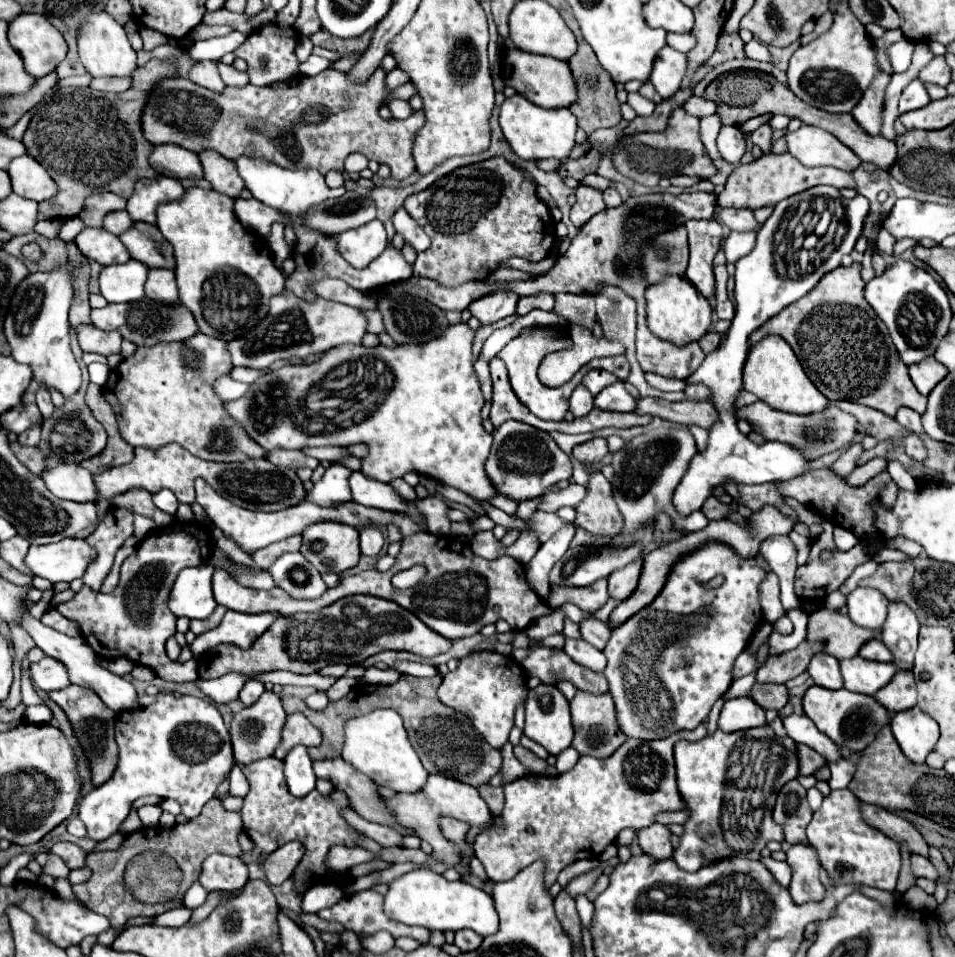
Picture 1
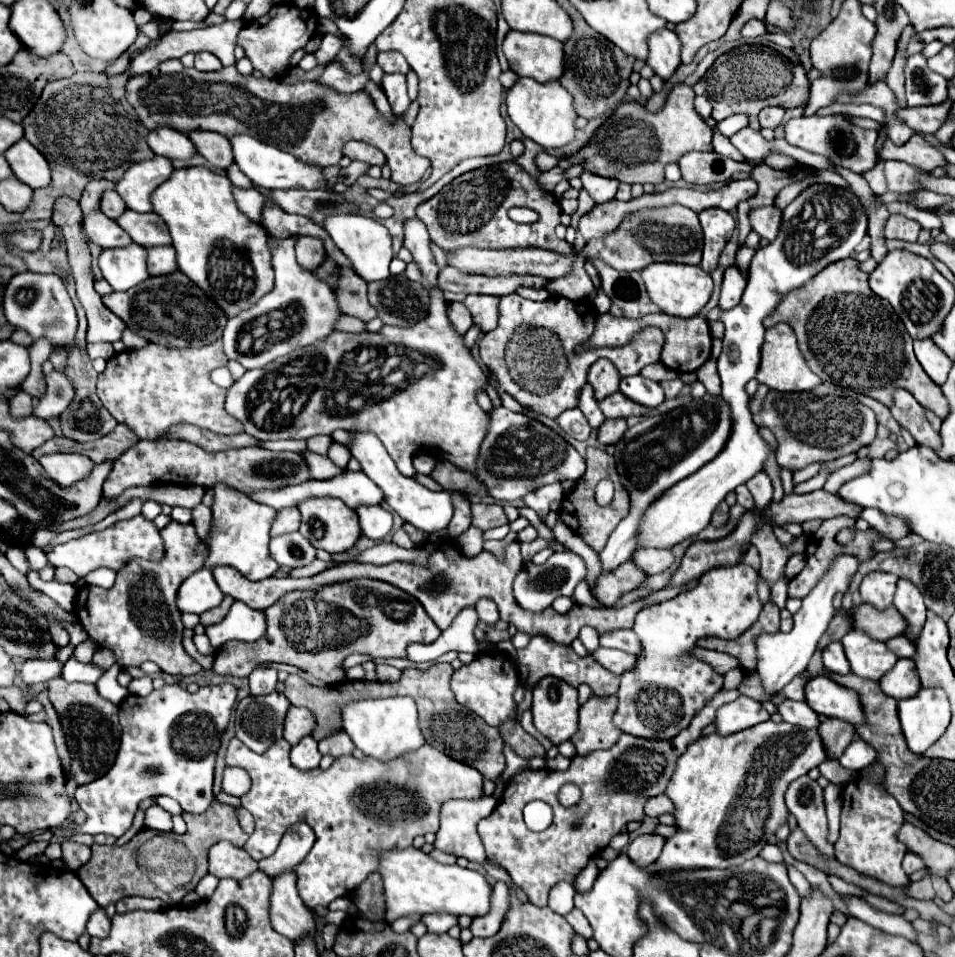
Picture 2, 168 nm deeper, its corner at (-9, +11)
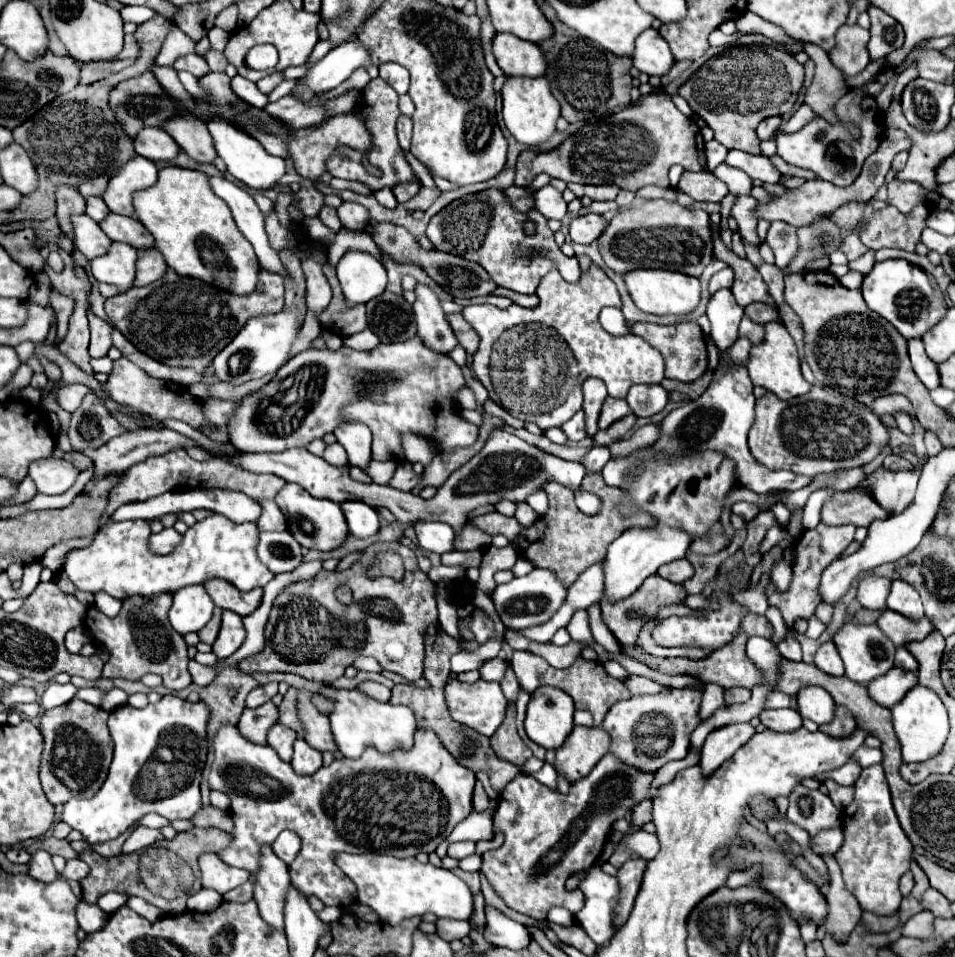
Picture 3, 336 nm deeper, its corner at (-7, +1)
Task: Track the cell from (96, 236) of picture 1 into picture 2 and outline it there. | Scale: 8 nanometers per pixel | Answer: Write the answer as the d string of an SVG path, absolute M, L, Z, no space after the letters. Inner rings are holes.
M100 211L90 213L84 219L84 231L88 233L90 241L100 245L102 249L116 249L116 247L124 247L124 245L132 243L128 233L124 233L124 229L120 229L120 225L116 225L116 221L108 219Z

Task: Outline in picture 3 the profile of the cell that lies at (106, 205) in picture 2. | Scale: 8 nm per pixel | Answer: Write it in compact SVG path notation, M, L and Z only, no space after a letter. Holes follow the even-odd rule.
M100 197L86 199L86 215L90 215L94 221L102 221L108 213L110 213L110 209L106 207L106 203Z

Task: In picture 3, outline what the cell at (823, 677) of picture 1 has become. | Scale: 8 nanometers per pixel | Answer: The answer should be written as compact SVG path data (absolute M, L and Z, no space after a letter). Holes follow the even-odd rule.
M826 641L818 647L816 657L814 657L814 665L828 675L836 675L836 677L844 675L844 663L842 663L832 641Z

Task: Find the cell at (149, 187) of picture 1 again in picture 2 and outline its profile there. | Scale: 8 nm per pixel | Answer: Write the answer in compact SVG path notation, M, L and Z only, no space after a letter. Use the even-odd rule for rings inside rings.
M154 157L148 161L140 161L132 165L124 177L116 183L116 191L124 199L126 207L138 213L152 211L150 195L162 181L168 181L174 173L174 167L170 159L166 157Z

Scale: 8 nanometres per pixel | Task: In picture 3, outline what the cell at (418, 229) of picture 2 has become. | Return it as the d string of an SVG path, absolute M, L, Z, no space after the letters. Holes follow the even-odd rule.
M416 285L416 303L412 311L418 327L416 335L426 343L426 347L430 347L430 351L448 355L458 345L438 297L426 285Z

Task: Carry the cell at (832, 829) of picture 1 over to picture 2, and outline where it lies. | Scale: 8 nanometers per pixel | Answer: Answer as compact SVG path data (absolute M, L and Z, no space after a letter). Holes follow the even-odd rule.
M876 767L870 779L860 777L842 789L840 837L834 845L836 859L858 873L876 877L888 885L908 885L910 879L902 869L902 859L908 849L896 839L896 833L904 821L904 811L898 801L880 787L880 777L882 769Z

